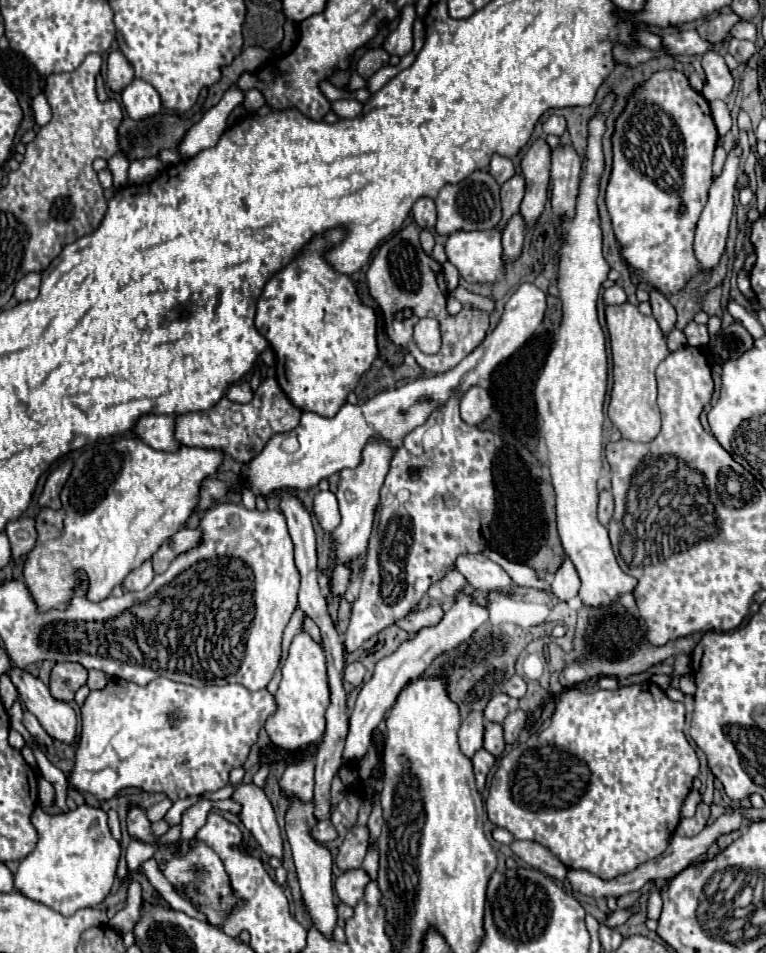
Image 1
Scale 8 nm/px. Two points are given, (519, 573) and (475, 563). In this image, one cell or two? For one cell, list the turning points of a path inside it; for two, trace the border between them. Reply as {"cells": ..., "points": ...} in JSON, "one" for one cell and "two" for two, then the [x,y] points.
{"cells":"two","points":[[482,553],[490,558],[490,560],[497,562],[508,573],[508,576],[513,580],[513,585]]}

